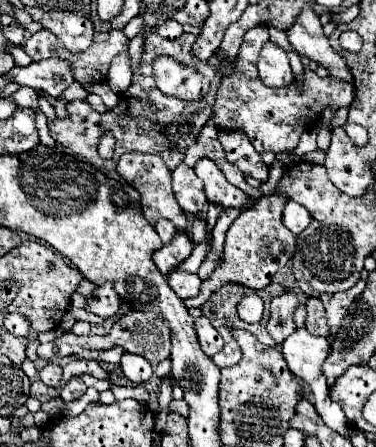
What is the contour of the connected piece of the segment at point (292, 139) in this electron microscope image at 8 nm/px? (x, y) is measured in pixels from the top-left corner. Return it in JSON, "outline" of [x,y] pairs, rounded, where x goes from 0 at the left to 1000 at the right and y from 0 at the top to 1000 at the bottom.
{"outline":[[[699,56],[673,60],[652,74],[636,123],[625,132],[625,154],[614,168],[593,172],[582,190],[566,275],[577,284],[646,289],[689,342],[699,338],[774,342],[790,329],[795,306],[848,271],[864,235],[875,244],[907,244],[934,235],[939,190],[912,181],[886,181],[880,172],[848,172],[827,154],[811,154],[801,199],[790,190],[790,177],[763,195],[742,195],[742,199],[710,195],[684,172],[684,145],[678,145],[684,119],[705,92],[715,92],[715,69]]]}

